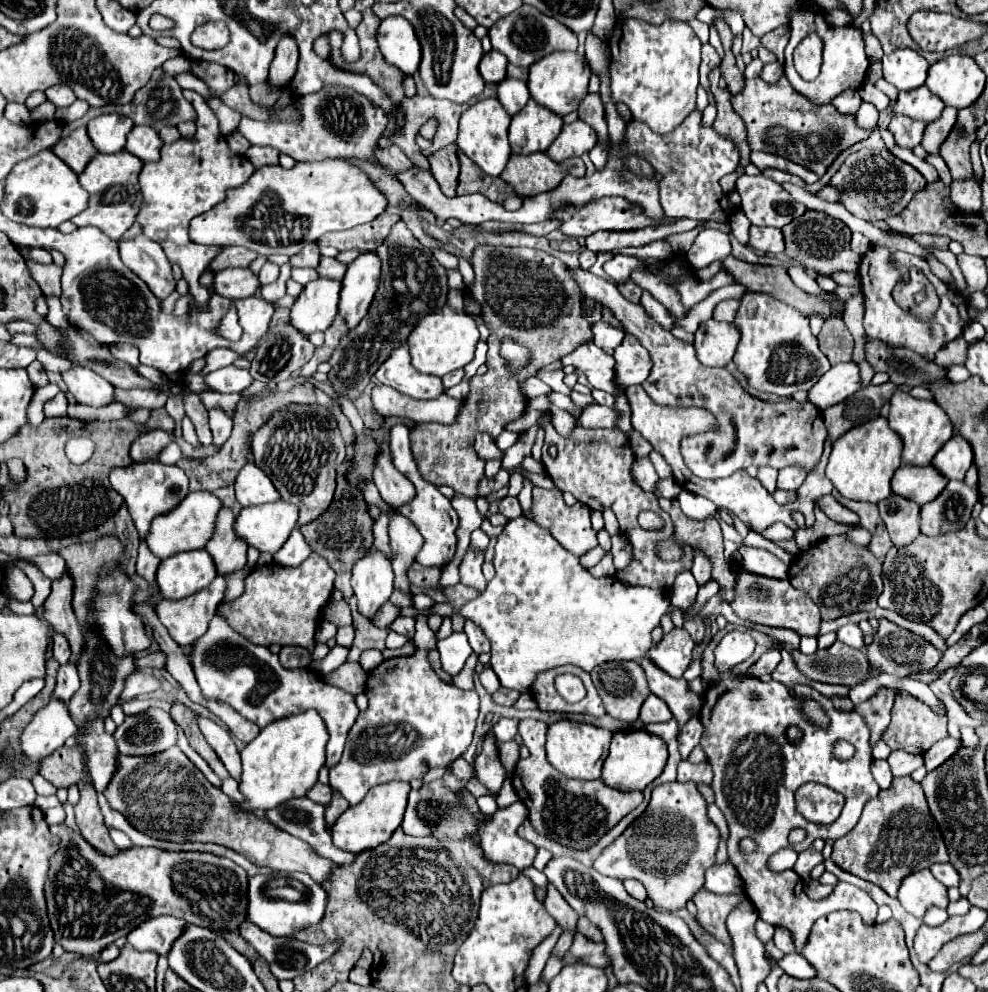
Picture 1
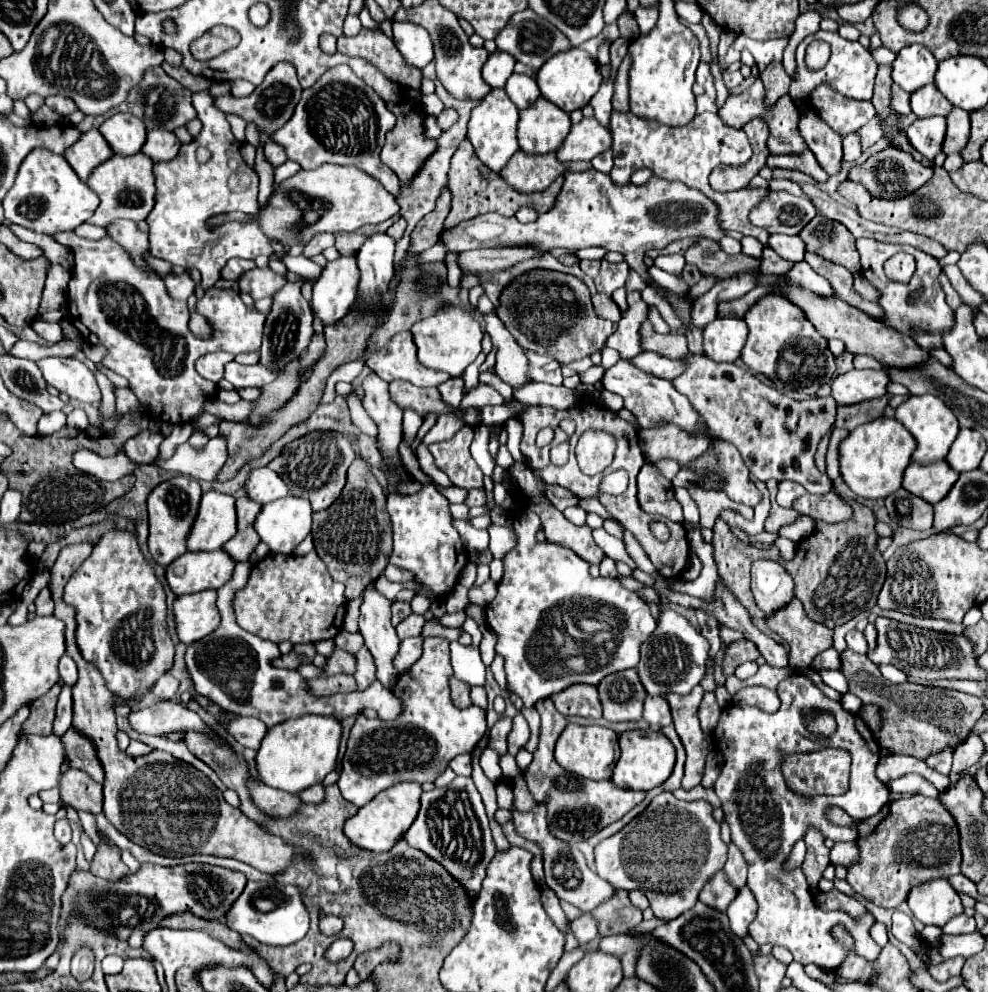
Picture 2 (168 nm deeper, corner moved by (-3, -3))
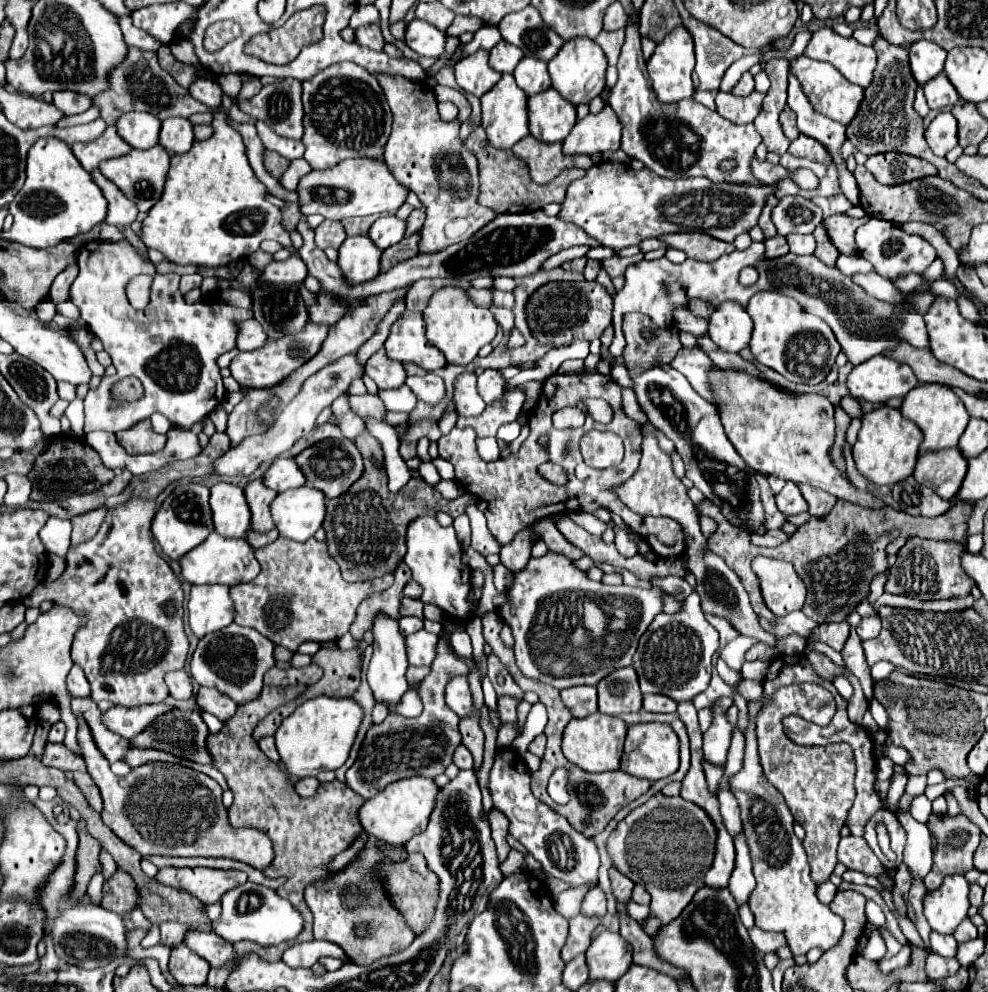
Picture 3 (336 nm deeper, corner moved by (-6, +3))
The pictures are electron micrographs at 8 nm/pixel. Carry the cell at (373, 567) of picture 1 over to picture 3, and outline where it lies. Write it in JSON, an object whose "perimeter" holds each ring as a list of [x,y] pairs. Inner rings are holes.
{"perimeter":[[[379,615],[375,619],[373,635],[375,635],[373,657],[371,657],[371,663],[369,663],[369,669],[367,669],[367,683],[369,683],[377,703],[397,705],[397,703],[401,703],[401,697],[409,689],[409,683],[407,683],[407,677],[405,677],[407,667],[409,667],[407,657],[405,657],[405,637],[399,633],[397,621],[393,621],[385,615]]]}

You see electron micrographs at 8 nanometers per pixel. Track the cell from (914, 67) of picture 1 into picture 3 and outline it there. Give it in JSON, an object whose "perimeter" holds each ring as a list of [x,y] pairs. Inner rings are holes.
{"perimeter":[[[931,41],[913,43],[909,51],[909,61],[917,83],[923,85],[935,75],[939,75],[943,71],[945,57],[947,57],[947,51],[941,49],[937,43],[931,43]]]}

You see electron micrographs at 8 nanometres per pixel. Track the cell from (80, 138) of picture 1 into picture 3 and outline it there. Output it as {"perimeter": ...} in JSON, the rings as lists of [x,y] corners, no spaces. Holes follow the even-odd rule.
{"perimeter":[[[107,127],[105,135],[101,135],[101,139],[97,139],[93,143],[75,143],[71,149],[73,149],[75,157],[79,159],[79,163],[87,171],[91,171],[93,167],[99,167],[99,163],[105,159],[127,155],[131,151],[131,145],[119,137],[115,127]]]}

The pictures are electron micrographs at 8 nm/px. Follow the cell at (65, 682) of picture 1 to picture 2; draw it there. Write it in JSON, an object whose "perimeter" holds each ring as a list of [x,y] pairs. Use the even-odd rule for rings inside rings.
{"perimeter":[[[62,685],[62,693],[58,697],[58,709],[56,709],[56,719],[54,719],[54,733],[64,735],[66,729],[72,725],[72,687]]]}

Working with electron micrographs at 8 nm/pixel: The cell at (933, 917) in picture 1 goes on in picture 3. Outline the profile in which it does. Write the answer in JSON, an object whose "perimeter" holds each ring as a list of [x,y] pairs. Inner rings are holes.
{"perimeter":[[[931,933],[931,949],[935,953],[941,953],[943,957],[955,957],[957,953],[957,941],[953,935],[941,935],[941,933]]]}

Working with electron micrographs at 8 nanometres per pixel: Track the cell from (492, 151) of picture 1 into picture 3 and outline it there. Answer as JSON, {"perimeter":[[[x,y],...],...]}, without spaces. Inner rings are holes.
{"perimeter":[[[503,75],[501,81],[481,97],[481,107],[483,127],[493,147],[509,149],[529,135],[527,95],[517,87],[513,75]]]}

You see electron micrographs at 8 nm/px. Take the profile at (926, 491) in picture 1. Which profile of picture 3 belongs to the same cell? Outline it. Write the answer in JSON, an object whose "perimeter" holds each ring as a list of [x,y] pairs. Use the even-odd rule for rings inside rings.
{"perimeter":[[[953,447],[919,455],[913,475],[921,485],[929,485],[937,495],[953,499],[961,489],[965,473],[967,459],[959,451],[959,447]]]}

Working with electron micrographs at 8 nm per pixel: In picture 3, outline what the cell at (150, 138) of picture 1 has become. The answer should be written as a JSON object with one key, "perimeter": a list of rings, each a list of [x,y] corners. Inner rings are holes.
{"perimeter":[[[165,119],[161,127],[159,143],[171,153],[187,153],[195,141],[193,125],[189,119]]]}

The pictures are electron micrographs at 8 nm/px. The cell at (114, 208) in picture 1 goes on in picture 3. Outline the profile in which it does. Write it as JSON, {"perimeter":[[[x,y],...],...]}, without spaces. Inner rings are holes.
{"perimeter":[[[157,145],[153,149],[147,149],[147,151],[139,151],[139,149],[133,149],[129,155],[123,155],[123,157],[117,157],[117,159],[111,159],[111,161],[105,161],[99,165],[101,173],[111,179],[123,193],[127,199],[131,199],[139,211],[149,211],[161,197],[163,193],[163,185],[165,185],[165,175],[169,171],[169,153],[165,151],[165,147]]]}

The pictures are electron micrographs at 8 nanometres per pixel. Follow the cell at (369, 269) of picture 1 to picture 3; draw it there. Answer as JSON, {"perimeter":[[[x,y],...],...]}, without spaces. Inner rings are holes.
{"perimeter":[[[387,215],[387,217],[379,217],[371,229],[369,229],[369,237],[377,243],[377,247],[387,249],[393,243],[399,243],[405,235],[407,229],[407,221],[399,219],[397,215]]]}

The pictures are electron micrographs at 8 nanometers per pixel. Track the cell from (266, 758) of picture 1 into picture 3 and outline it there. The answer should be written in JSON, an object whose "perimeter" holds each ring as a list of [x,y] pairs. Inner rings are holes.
{"perimeter":[[[319,695],[301,703],[289,717],[283,719],[275,733],[277,751],[285,769],[295,777],[315,777],[319,771],[339,769],[355,743],[359,725],[363,721],[363,709],[353,697],[329,697]]]}

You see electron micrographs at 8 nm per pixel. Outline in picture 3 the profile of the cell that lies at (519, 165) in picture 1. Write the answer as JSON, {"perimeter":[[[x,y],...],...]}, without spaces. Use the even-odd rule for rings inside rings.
{"perimeter":[[[533,135],[523,137],[513,151],[525,159],[525,163],[529,165],[531,171],[531,179],[535,183],[549,183],[553,181],[565,167],[579,167],[579,169],[589,169],[593,165],[591,157],[587,155],[573,155],[573,157],[565,157],[561,153],[561,145],[563,143],[545,143],[535,139]]]}

